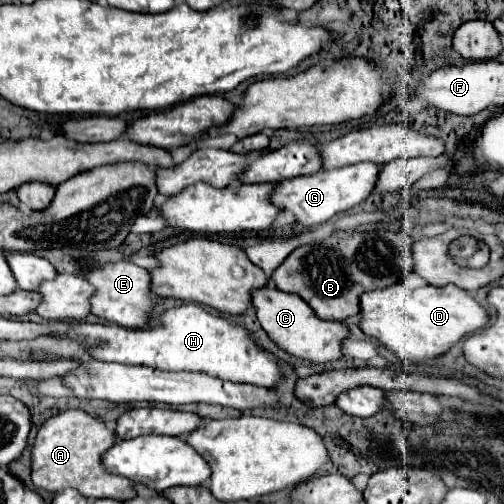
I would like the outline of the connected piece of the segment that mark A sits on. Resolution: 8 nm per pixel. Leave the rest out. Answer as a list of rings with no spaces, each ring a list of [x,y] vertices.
[[[64,411],[50,417],[38,431],[32,447],[32,483],[38,489],[60,493],[64,489],[76,489],[88,499],[110,497],[128,501],[136,497],[130,479],[112,475],[102,465],[102,455],[116,443],[116,431],[104,421],[88,415],[86,411]]]

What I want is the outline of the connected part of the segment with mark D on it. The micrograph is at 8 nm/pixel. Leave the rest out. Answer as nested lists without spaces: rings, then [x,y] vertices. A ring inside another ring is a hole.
[[[402,281],[392,287],[368,291],[360,297],[360,329],[392,349],[404,361],[424,361],[446,353],[456,341],[482,329],[488,323],[488,313],[474,297],[456,285],[434,287],[426,285],[410,289]]]

